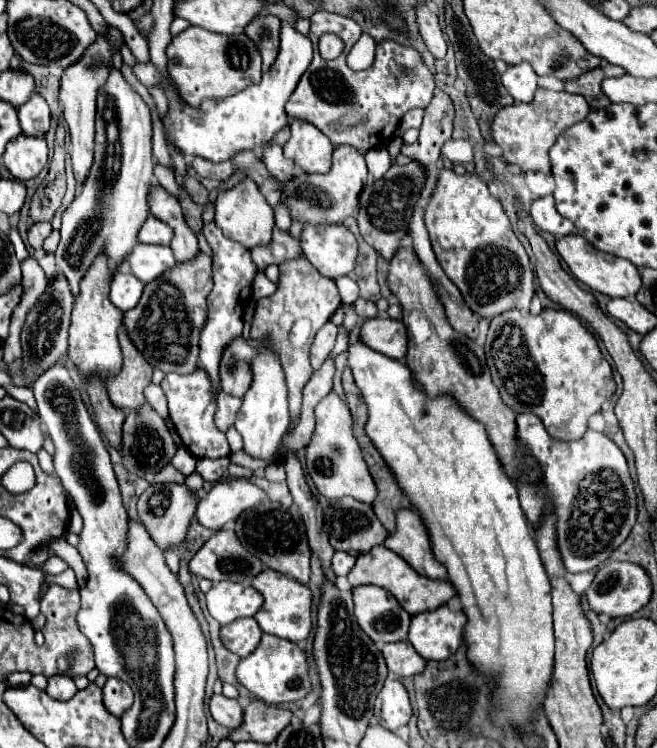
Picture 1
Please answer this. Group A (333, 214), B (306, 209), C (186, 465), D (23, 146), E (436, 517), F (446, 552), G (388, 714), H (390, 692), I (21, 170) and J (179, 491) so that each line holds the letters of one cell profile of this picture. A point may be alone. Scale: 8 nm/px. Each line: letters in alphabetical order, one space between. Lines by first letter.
A B
C
D I
E F
G H
J

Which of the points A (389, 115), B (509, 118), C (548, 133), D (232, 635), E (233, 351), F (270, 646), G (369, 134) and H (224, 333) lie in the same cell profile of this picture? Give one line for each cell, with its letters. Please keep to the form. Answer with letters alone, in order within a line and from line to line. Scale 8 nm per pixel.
A G
B C
D
E
F
H

